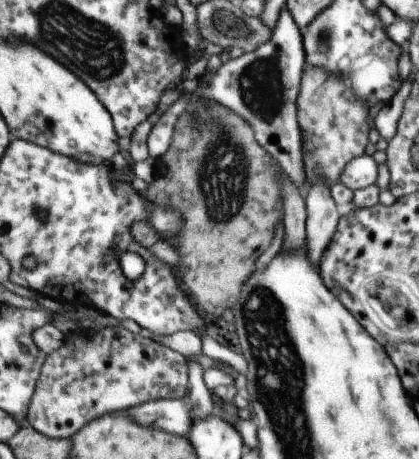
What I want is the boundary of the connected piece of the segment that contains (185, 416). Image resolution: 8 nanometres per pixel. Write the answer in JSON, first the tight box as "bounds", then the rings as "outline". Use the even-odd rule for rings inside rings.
{"bounds":[127,399,192,437],"outline":[[[160,399],[143,403],[127,410],[128,417],[140,425],[154,425],[172,435],[187,437],[192,419],[190,404],[186,399]]]}

